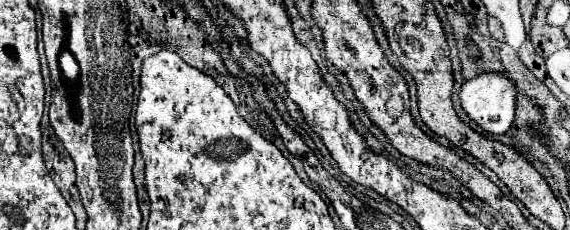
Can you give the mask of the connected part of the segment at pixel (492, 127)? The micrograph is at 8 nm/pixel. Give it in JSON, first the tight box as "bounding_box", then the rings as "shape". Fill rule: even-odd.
{"bounding_box":[459,73,515,135],"shape":[[[481,73],[471,81],[465,81],[459,91],[459,101],[463,111],[473,119],[483,131],[493,135],[503,135],[509,131],[515,115],[515,85],[501,73]]]}

